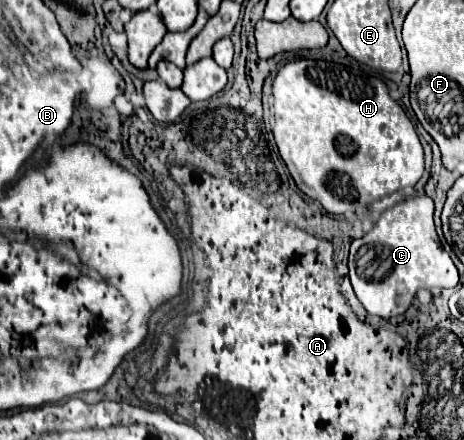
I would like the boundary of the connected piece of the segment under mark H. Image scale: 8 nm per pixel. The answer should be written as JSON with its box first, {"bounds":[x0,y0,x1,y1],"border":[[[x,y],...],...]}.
{"bounds":[272,59,424,213],"border":[[[298,59],[298,61],[290,61],[286,63],[276,79],[274,79],[274,87],[272,87],[272,95],[274,95],[274,127],[272,127],[272,135],[274,135],[274,141],[278,145],[278,151],[280,151],[280,157],[284,159],[290,175],[294,177],[296,185],[300,187],[302,193],[306,193],[308,197],[316,199],[322,203],[322,207],[328,211],[328,213],[340,213],[344,207],[348,209],[348,197],[352,195],[360,205],[370,205],[398,189],[404,189],[408,185],[416,185],[418,179],[422,177],[424,173],[424,149],[422,149],[422,143],[418,139],[418,133],[412,125],[412,121],[406,117],[404,109],[388,95],[388,87],[382,79],[374,77],[374,75],[368,75],[366,71],[360,71],[360,69],[350,69],[348,65],[340,65],[340,63],[332,63],[332,61],[322,61],[322,59]]]}

